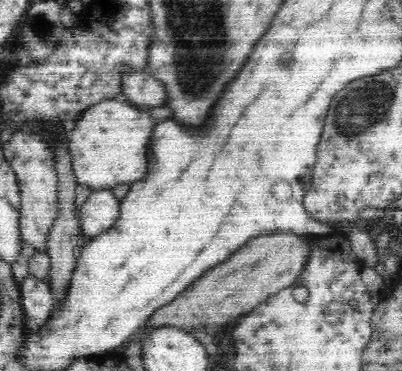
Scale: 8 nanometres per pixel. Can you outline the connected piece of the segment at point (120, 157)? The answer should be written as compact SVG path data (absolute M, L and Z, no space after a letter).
M114 97L80 113L75 127L68 133L69 154L78 184L86 184L95 191L140 180L149 165L149 140L155 125L147 108Z

